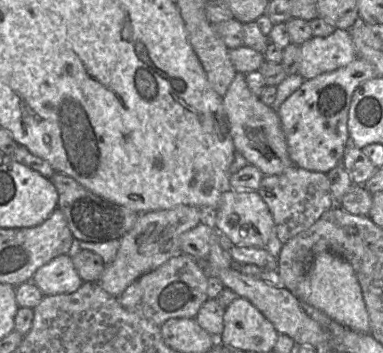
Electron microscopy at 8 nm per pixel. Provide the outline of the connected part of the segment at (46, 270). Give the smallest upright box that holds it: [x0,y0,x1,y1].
[31,254,83,296]

